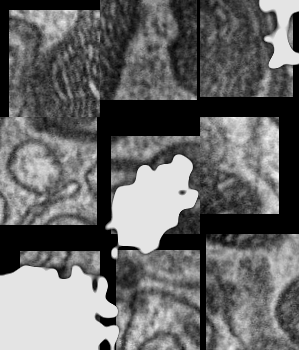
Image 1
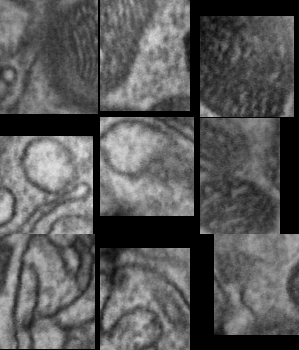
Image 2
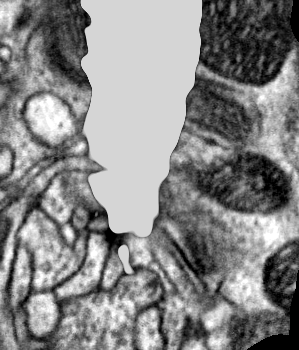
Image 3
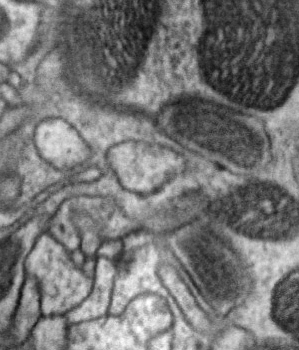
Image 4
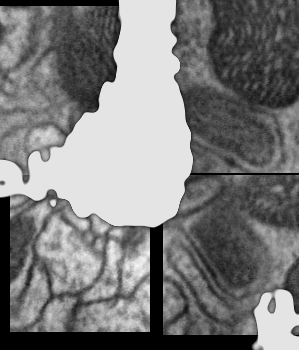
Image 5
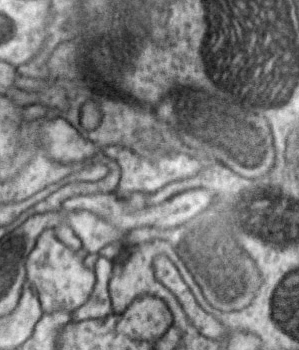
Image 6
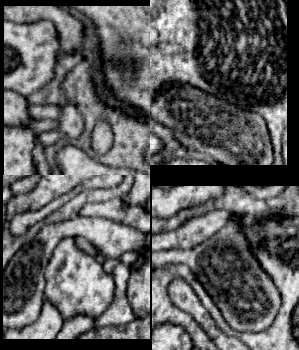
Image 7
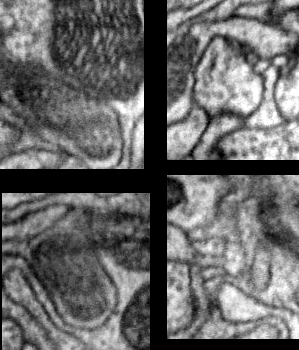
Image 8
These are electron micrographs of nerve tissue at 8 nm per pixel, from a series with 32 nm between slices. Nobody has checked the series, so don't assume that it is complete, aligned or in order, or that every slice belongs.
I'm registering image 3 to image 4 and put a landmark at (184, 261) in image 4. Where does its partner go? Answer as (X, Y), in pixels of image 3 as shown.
(175, 236)

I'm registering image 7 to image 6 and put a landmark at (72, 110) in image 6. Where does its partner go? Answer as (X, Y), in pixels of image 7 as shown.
(82, 136)

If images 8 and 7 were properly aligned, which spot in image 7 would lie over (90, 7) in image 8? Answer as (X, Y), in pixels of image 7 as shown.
(234, 14)

